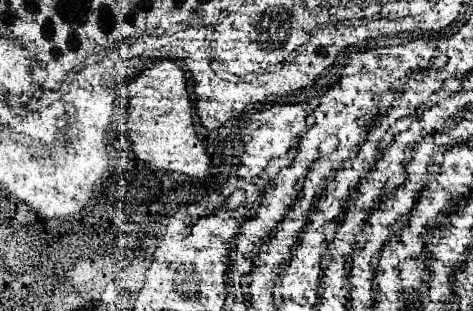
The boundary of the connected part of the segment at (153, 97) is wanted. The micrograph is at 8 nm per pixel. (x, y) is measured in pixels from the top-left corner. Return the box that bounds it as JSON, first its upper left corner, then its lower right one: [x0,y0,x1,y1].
[125,61,209,177]

